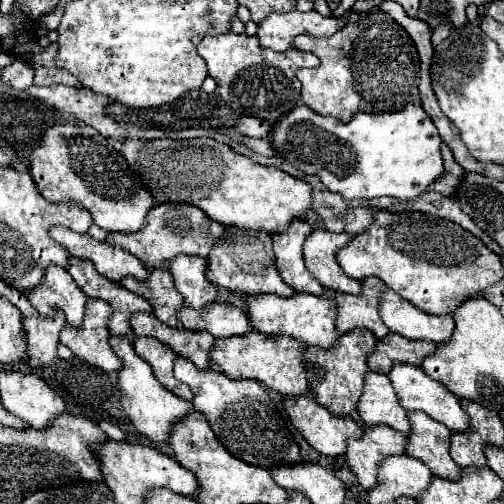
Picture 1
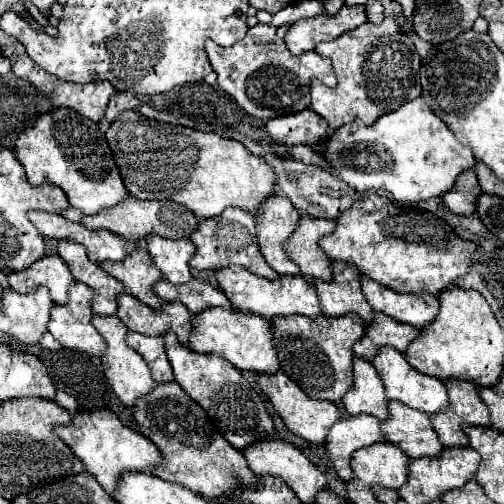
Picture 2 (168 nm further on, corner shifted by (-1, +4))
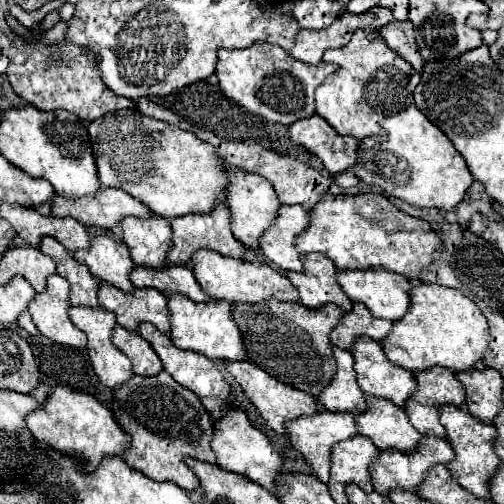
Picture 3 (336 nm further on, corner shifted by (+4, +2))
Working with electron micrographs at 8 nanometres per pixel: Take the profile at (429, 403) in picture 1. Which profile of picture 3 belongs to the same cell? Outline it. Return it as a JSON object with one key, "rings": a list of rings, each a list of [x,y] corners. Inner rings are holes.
{"rings":[[[358,337],[354,343],[352,343],[352,351],[354,355],[354,371],[356,371],[356,381],[360,385],[360,389],[368,395],[374,395],[374,397],[382,397],[382,399],[388,399],[392,401],[394,405],[398,407],[404,407],[406,399],[414,393],[416,389],[416,381],[414,381],[414,375],[406,369],[400,369],[396,365],[392,365],[388,361],[388,357],[384,355],[380,343],[372,341],[370,337]]]}

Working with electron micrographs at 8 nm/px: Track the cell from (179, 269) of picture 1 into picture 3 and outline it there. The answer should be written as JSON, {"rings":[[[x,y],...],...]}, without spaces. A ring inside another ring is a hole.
{"rings":[[[126,217],[122,219],[122,237],[124,243],[130,249],[130,255],[136,265],[160,269],[166,267],[166,253],[170,249],[170,223],[164,217],[152,217],[152,219],[142,219],[142,217]]]}

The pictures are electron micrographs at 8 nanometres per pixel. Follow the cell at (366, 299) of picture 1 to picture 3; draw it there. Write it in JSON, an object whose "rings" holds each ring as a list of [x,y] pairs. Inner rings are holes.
{"rings":[[[322,253],[302,255],[302,271],[286,271],[290,283],[298,289],[302,305],[316,309],[326,303],[334,303],[340,309],[352,309],[352,301],[336,283],[336,267]]]}

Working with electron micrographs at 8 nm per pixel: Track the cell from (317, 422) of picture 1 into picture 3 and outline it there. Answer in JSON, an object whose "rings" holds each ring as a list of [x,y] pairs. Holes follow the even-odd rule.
{"rings":[[[224,361],[226,371],[230,371],[230,375],[236,379],[236,383],[242,387],[242,391],[246,393],[246,397],[250,399],[250,403],[254,405],[254,409],[262,415],[262,419],[266,421],[266,425],[270,429],[274,429],[276,433],[284,433],[284,423],[290,419],[296,419],[300,415],[312,415],[318,411],[316,407],[316,399],[304,391],[292,389],[284,383],[280,383],[278,379],[270,377],[266,371],[262,371],[260,367],[252,365],[250,361]]]}

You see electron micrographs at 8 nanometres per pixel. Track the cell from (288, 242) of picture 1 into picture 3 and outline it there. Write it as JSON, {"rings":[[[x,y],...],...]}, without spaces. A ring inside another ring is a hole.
{"rings":[[[226,169],[228,175],[228,191],[226,191],[226,205],[230,209],[230,223],[232,223],[232,233],[238,241],[242,241],[246,247],[258,249],[258,237],[264,233],[264,229],[268,229],[268,225],[272,225],[272,221],[276,219],[280,201],[272,189],[272,185],[256,175],[256,173],[248,173],[242,169]]]}

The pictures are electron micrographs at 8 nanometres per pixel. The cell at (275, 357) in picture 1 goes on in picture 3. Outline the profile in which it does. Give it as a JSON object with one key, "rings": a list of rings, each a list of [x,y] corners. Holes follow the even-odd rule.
{"rings":[[[168,293],[168,313],[172,331],[170,337],[176,347],[202,353],[210,359],[230,359],[230,361],[244,361],[246,353],[242,347],[242,333],[238,325],[232,321],[232,305],[228,301],[208,301],[208,303],[194,303],[192,299],[184,297],[182,293]]]}

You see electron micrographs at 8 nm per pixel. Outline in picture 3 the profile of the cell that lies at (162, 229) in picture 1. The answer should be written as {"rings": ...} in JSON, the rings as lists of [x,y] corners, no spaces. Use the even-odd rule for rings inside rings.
{"rings":[[[100,189],[86,197],[68,197],[54,193],[52,197],[52,217],[74,217],[84,225],[96,225],[102,229],[112,229],[128,215],[132,217],[152,217],[146,205],[136,201],[132,195],[120,189]]]}

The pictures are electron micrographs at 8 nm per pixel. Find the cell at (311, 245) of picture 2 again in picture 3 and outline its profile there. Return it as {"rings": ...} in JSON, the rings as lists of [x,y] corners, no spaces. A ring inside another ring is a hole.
{"rings":[[[282,205],[274,223],[260,237],[262,253],[284,271],[300,271],[302,261],[294,241],[306,227],[308,213],[300,205]]]}

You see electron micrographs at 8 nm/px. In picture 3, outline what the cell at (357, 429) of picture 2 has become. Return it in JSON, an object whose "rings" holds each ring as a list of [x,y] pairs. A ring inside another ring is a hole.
{"rings":[[[320,409],[314,415],[304,415],[304,417],[288,421],[286,427],[288,427],[286,433],[290,437],[292,447],[306,459],[306,463],[310,463],[316,477],[324,483],[328,483],[328,477],[330,477],[330,447],[338,441],[358,435],[354,413],[348,413],[348,411],[346,413],[330,413],[330,411]]]}

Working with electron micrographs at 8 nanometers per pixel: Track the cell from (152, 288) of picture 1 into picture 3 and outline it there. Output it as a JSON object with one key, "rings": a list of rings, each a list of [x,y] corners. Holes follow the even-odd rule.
{"rings":[[[106,235],[90,239],[90,247],[74,251],[74,257],[84,263],[94,277],[100,277],[122,291],[132,291],[128,275],[132,273],[134,261],[124,243],[116,243]]]}

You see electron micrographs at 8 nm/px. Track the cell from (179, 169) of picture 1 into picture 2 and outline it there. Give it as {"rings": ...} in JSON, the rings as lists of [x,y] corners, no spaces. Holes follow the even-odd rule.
{"rings":[[[125,111],[105,133],[117,167],[125,175],[125,185],[131,195],[137,199],[173,199],[195,211],[197,217],[209,219],[225,211],[225,207],[241,207],[249,213],[257,213],[261,205],[277,193],[277,175],[275,171],[257,155],[249,153],[247,147],[239,141],[219,137],[217,133],[207,133],[187,127],[169,127],[165,123],[153,123],[133,111]]]}

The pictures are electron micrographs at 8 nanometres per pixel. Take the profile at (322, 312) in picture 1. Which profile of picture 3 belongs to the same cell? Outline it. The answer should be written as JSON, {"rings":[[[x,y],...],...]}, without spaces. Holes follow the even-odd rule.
{"rings":[[[198,249],[192,255],[192,265],[198,285],[212,299],[224,299],[230,303],[238,303],[238,301],[256,303],[270,297],[276,297],[280,301],[298,301],[298,293],[294,285],[280,271],[260,261],[242,261],[242,259],[224,257],[212,249]]]}

